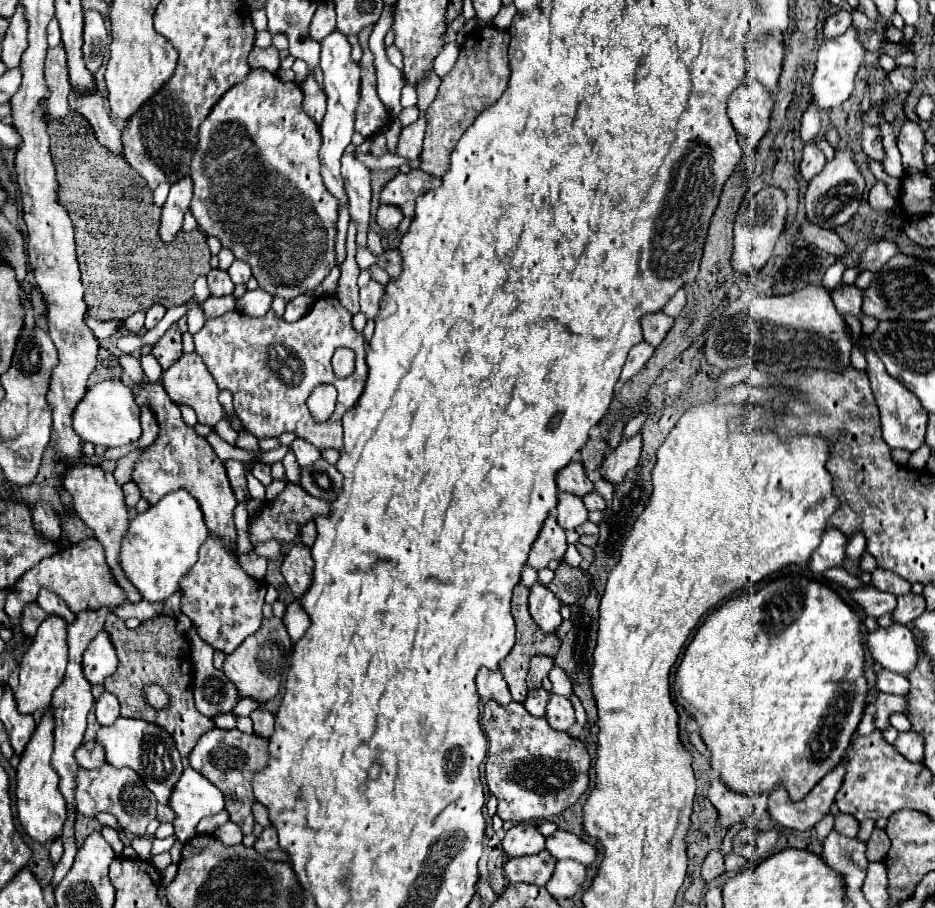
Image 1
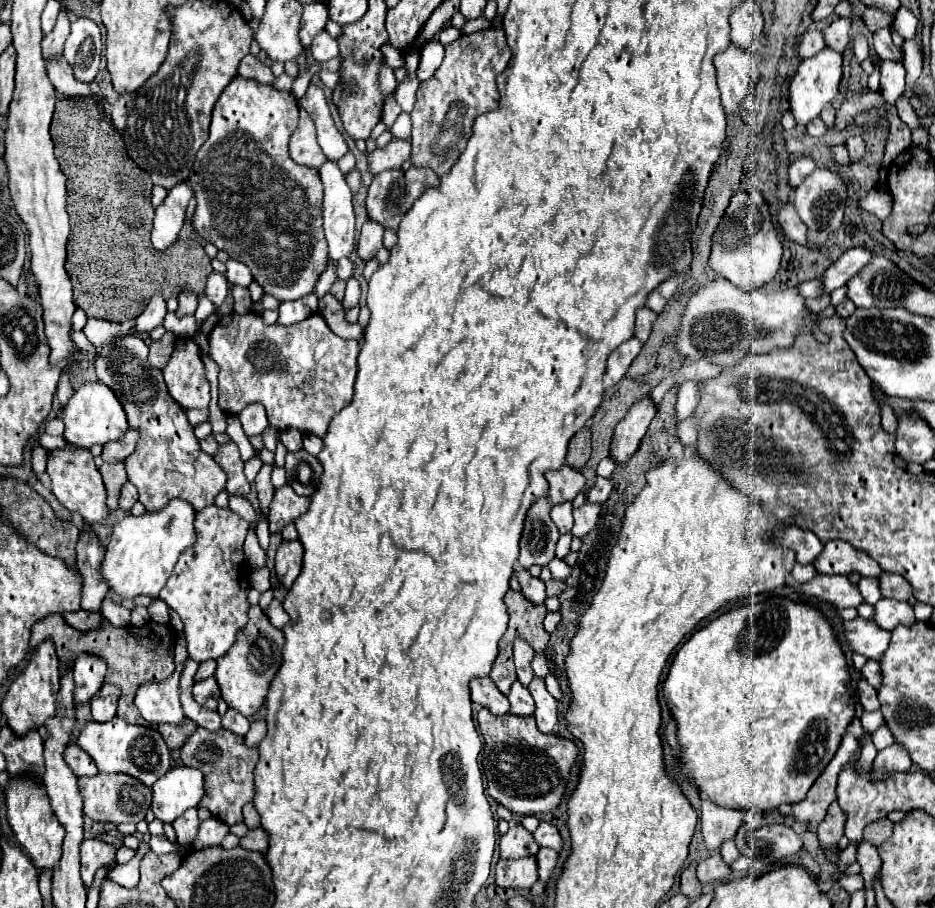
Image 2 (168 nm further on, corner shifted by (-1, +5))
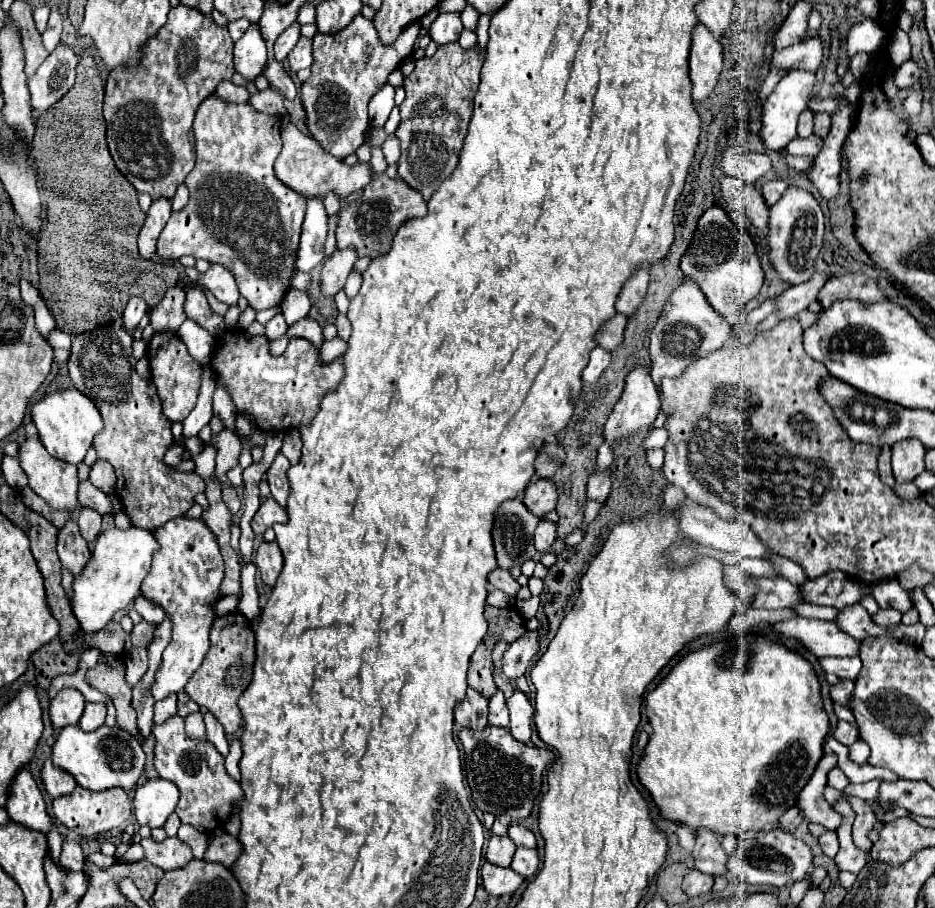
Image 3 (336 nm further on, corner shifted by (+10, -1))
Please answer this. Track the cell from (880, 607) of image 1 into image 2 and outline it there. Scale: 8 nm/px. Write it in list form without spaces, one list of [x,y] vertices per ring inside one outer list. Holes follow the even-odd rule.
[[[818,574],[810,582],[800,586],[804,598],[818,598],[820,602],[830,602],[838,608],[858,608],[864,604],[864,598],[856,584],[848,580],[848,576],[826,576]]]

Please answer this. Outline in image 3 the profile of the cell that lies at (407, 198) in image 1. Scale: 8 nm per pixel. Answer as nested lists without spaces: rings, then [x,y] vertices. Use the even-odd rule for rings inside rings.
[[[375,174],[373,180],[363,190],[361,198],[353,200],[347,208],[339,210],[339,222],[335,228],[337,250],[353,248],[357,258],[377,258],[389,250],[389,244],[401,224],[411,218],[423,218],[427,214],[427,204],[423,196],[411,190],[401,178],[387,178],[385,174]]]

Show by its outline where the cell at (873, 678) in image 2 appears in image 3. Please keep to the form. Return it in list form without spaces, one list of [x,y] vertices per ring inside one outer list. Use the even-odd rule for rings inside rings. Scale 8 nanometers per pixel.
[[[823,656],[823,658],[819,658],[819,666],[823,672],[833,672],[839,678],[855,680],[857,672],[861,670],[861,660],[859,660],[859,656],[845,656],[845,658]]]

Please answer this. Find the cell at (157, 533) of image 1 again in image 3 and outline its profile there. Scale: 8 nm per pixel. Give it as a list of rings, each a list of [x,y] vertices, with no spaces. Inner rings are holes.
[[[131,526],[129,530],[111,528],[111,530],[103,532],[103,534],[99,534],[99,538],[95,540],[95,546],[93,546],[93,552],[91,552],[91,558],[89,558],[89,564],[85,564],[83,572],[79,576],[75,576],[73,578],[73,584],[71,584],[73,594],[69,596],[69,604],[71,604],[73,616],[79,622],[81,632],[93,634],[93,632],[103,630],[105,624],[111,622],[111,618],[113,618],[113,614],[117,610],[127,608],[141,594],[139,588],[141,588],[141,582],[145,580],[149,568],[151,568],[151,554],[153,554],[153,550],[157,550],[157,542],[153,540],[153,532],[141,530],[137,526]]]

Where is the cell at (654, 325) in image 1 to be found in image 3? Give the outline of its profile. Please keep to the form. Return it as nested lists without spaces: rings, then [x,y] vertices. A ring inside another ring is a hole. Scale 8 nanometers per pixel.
[[[615,314],[613,318],[609,318],[607,322],[601,324],[599,332],[595,334],[595,340],[601,348],[611,350],[617,348],[617,344],[621,344],[621,336],[623,336],[623,328],[625,328],[625,320],[627,316],[623,314]]]

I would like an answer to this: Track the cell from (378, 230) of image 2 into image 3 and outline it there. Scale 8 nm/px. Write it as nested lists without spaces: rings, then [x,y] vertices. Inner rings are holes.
[[[351,248],[337,250],[323,264],[323,270],[321,270],[321,292],[325,296],[335,296],[343,288],[343,284],[345,284],[345,280],[347,280],[347,276],[349,276],[349,272],[351,272],[355,262],[357,262],[357,256],[355,256],[355,252],[351,252]]]

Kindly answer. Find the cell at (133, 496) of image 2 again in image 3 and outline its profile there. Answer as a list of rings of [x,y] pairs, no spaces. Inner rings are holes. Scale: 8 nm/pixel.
[[[89,480],[81,482],[79,484],[79,504],[81,506],[87,506],[87,508],[93,508],[101,514],[109,514],[111,512],[111,502],[109,502],[109,496],[103,494],[101,490],[93,488],[93,484],[89,484]]]

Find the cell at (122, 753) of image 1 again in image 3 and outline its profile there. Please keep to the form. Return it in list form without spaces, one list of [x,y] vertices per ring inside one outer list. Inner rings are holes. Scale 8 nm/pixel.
[[[65,726],[51,750],[53,766],[69,772],[79,786],[93,792],[109,788],[123,788],[125,792],[129,792],[143,774],[145,766],[145,752],[141,750],[139,740],[121,728],[101,726],[93,732],[85,732],[79,726]]]

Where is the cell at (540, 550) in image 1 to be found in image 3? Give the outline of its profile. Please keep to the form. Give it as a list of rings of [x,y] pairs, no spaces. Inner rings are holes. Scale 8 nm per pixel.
[[[505,500],[493,522],[493,548],[499,568],[519,566],[525,560],[531,560],[537,552],[533,548],[533,532],[539,524],[539,518],[533,516],[521,500]]]

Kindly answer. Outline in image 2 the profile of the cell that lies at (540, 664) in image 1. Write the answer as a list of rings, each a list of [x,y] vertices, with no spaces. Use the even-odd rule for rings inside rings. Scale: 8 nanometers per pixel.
[[[514,640],[514,662],[516,662],[516,672],[518,672],[518,680],[528,686],[534,678],[534,672],[532,672],[532,658],[534,658],[534,648],[524,642],[524,640]]]

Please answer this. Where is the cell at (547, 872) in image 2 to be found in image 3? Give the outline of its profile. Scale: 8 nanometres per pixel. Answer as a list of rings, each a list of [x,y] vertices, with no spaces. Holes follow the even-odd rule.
[[[517,848],[515,854],[513,854],[513,862],[511,862],[511,868],[525,876],[525,878],[531,878],[537,868],[539,868],[539,858],[537,858],[537,850],[531,850],[531,848]]]

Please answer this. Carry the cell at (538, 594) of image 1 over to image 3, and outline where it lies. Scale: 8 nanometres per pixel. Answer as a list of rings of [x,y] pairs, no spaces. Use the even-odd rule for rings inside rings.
[[[495,568],[493,572],[489,572],[489,584],[493,586],[493,588],[497,588],[497,590],[503,590],[505,594],[509,594],[509,596],[513,596],[515,598],[515,594],[517,594],[517,590],[521,588],[517,582],[515,582],[515,578],[509,574],[509,570],[503,570],[503,568]]]

